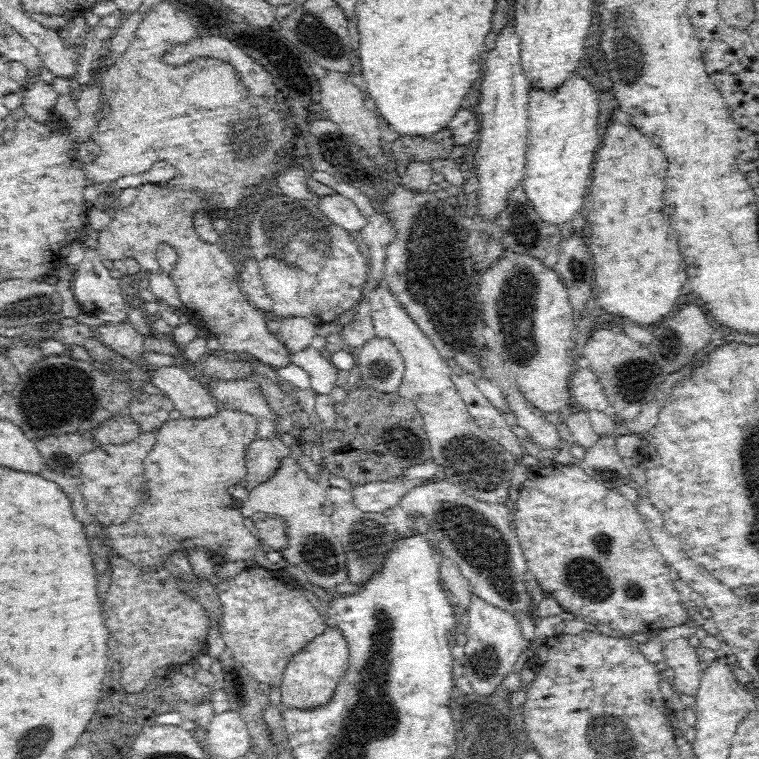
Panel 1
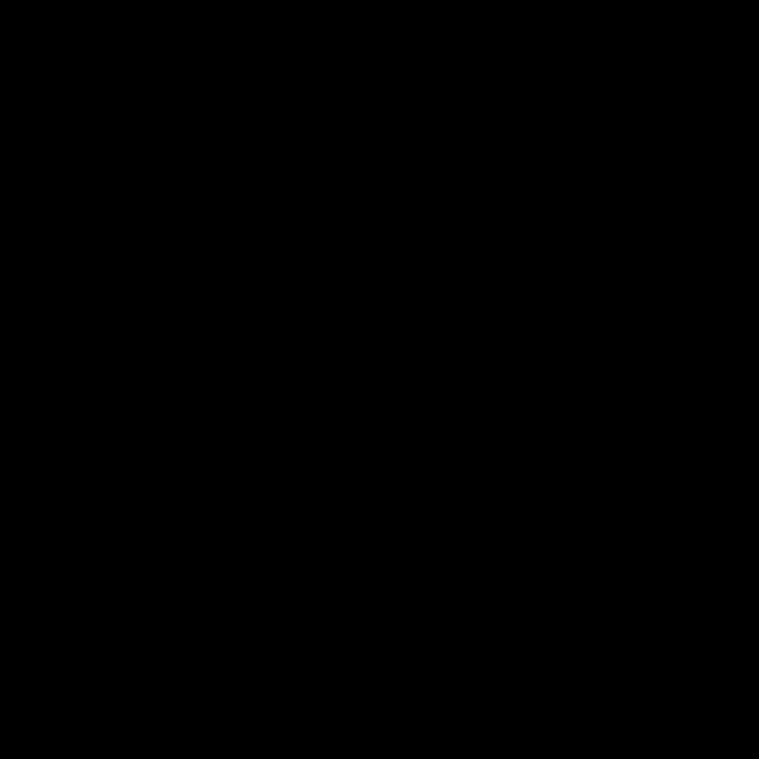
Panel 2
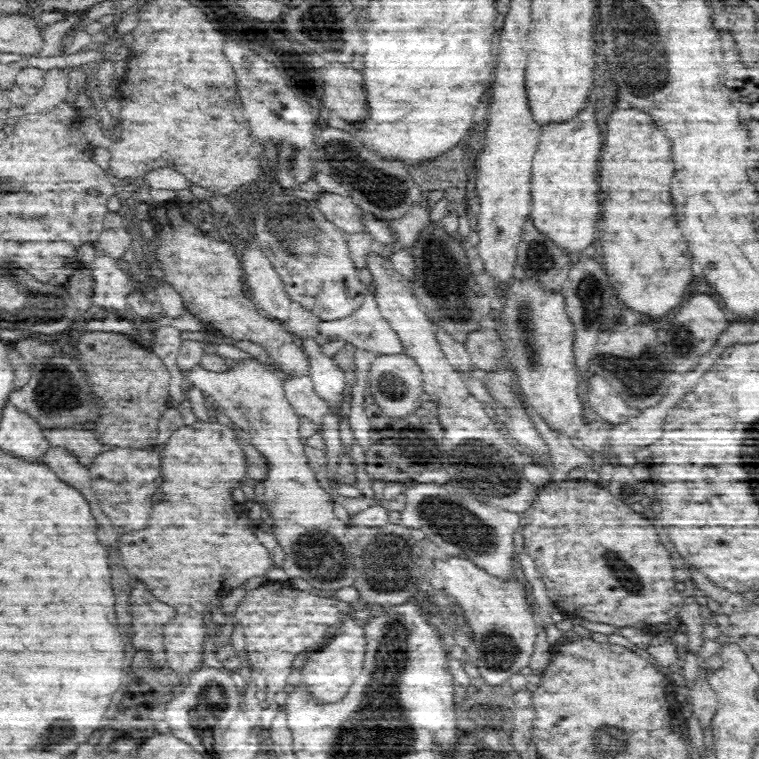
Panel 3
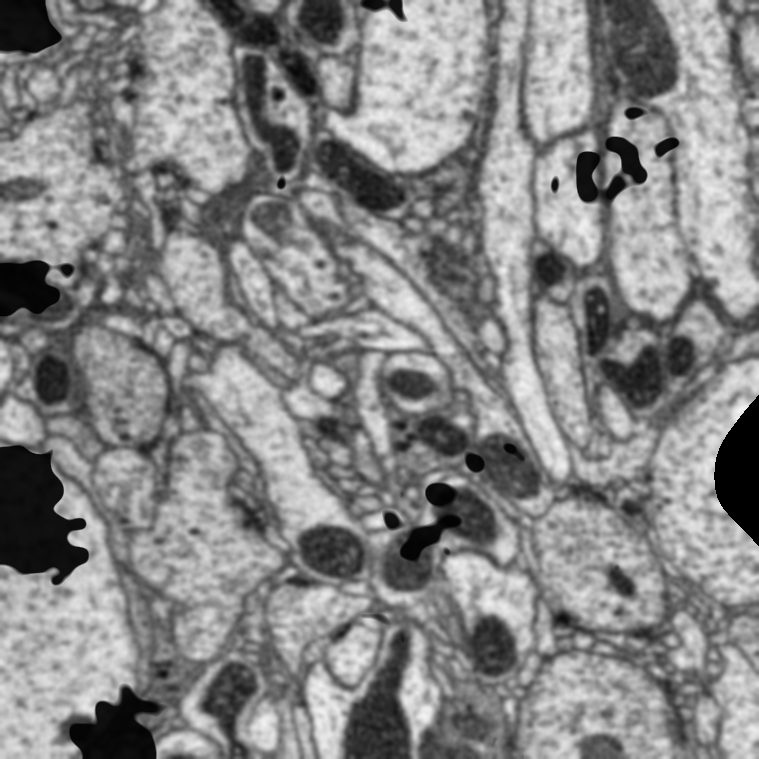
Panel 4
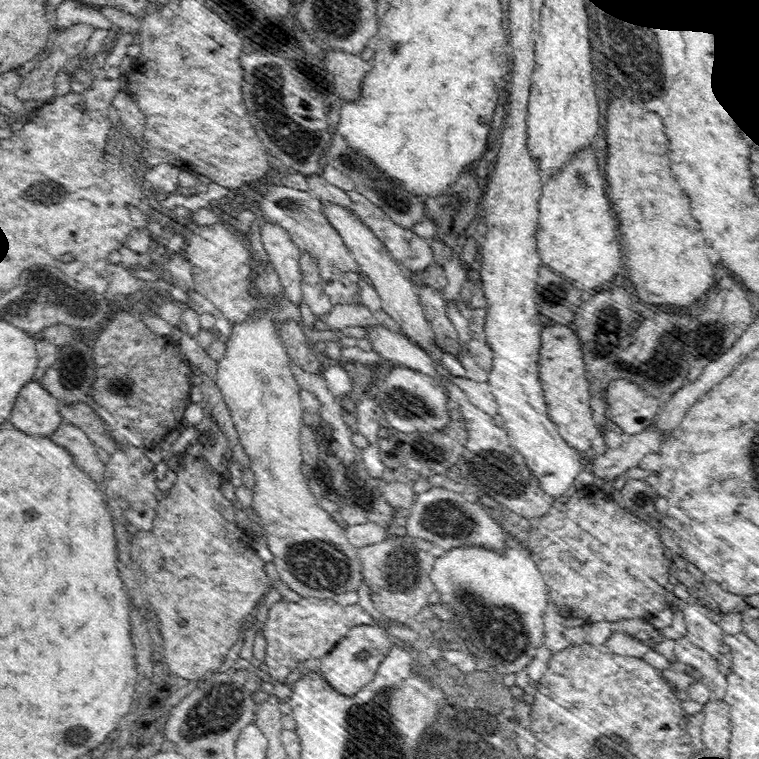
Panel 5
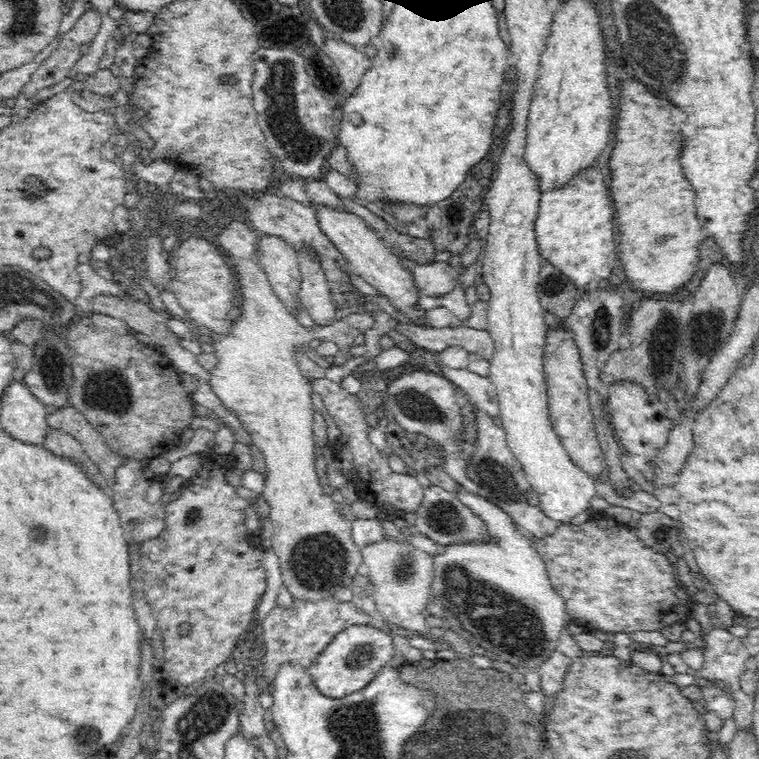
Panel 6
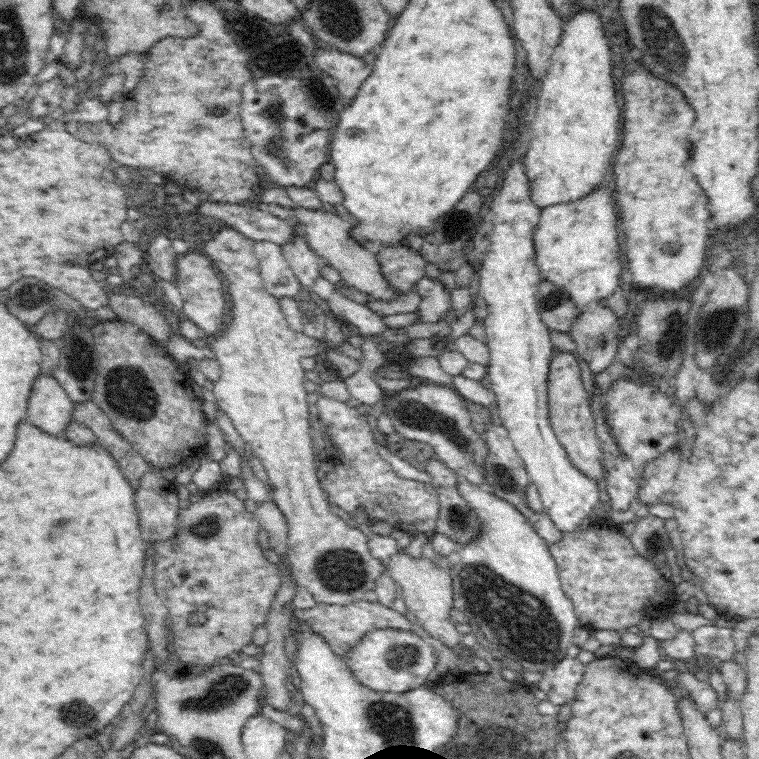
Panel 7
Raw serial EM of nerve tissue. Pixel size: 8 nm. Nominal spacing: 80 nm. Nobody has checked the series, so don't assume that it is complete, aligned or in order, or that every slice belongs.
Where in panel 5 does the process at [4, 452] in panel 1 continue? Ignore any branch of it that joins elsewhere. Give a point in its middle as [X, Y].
[33, 412]

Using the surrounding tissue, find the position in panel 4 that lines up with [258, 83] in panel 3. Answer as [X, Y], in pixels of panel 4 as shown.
[255, 80]

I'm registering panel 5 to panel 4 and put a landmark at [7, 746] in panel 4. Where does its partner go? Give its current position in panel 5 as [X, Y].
[0, 755]

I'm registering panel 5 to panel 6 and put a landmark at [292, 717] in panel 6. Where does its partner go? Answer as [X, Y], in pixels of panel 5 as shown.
[313, 709]

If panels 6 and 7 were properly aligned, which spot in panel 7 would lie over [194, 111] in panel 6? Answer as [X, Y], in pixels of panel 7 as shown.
[180, 136]

